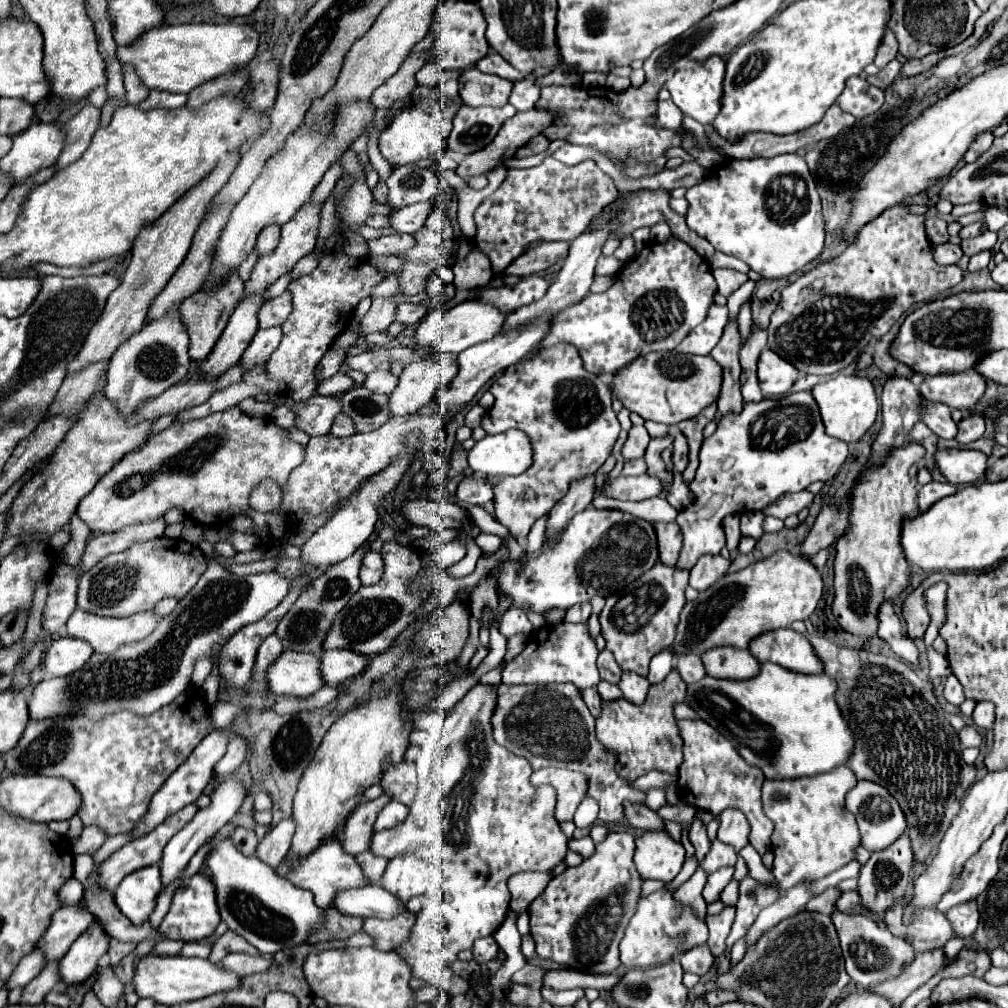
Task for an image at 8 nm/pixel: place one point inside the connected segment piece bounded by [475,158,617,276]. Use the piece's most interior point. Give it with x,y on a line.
549,202

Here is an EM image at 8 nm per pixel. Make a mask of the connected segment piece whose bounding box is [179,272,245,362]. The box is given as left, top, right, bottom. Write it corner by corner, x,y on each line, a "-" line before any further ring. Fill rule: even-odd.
231,272
227,278
223,278
223,282
209,296
203,294
203,292
195,292
193,296
189,296
189,298
185,298
181,302
181,306
179,306
181,318
185,320
187,334
191,338
191,342
189,342
189,356
195,362
203,362
209,356
209,352
211,352
213,344
219,340
219,336
221,336
221,332
223,332
223,328
225,328
231,312
241,302
243,288
245,288
245,284
237,276
237,272

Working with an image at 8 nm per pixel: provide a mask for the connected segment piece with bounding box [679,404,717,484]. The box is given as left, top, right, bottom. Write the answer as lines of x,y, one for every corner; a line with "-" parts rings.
711,404
711,408
705,408
697,418
691,418
691,420
685,420
685,422
679,424
679,430
689,440
689,464
683,472
683,478
685,478
687,484
693,480
697,464
699,464
699,448
701,448
701,442
703,442
703,428
715,418
715,414
717,414
717,406

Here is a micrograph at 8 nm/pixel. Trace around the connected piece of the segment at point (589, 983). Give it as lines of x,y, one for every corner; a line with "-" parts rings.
559,966
557,970
549,970
543,976
543,988
551,990
571,990
571,988
595,988
595,990
611,990
615,984
619,984
619,976
607,974
607,976
597,976
597,974
583,974
579,970

